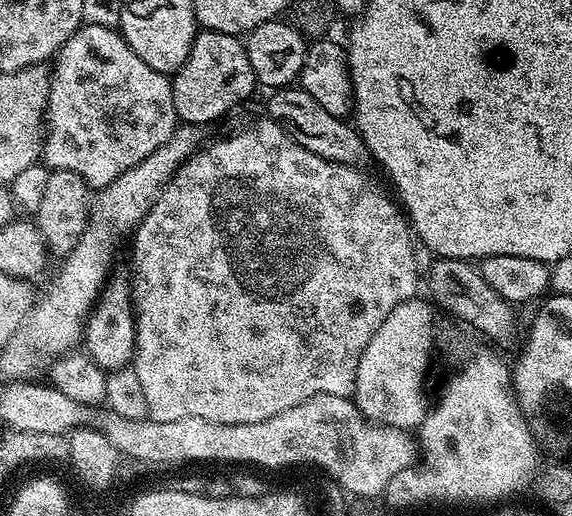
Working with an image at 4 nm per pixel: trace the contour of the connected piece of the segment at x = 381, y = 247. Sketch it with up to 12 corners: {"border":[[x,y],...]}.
{"border":[[268,118],[133,240],[150,420],[352,397],[402,209]]}

